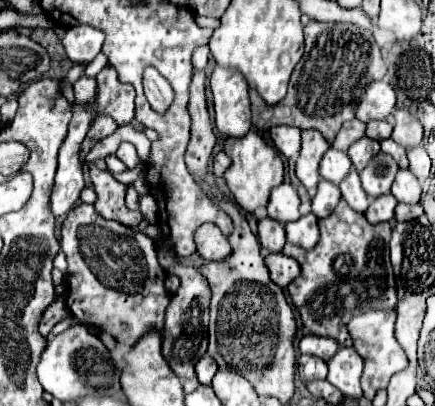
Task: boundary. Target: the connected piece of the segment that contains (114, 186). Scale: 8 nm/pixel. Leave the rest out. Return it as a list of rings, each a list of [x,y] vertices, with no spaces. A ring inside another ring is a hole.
[[[88,164],[90,168],[90,178],[96,190],[96,202],[94,208],[104,220],[116,220],[124,226],[136,228],[142,222],[142,216],[138,210],[126,208],[124,196],[126,196],[126,186],[120,184],[118,180],[112,178],[110,172],[98,170],[96,164]]]

